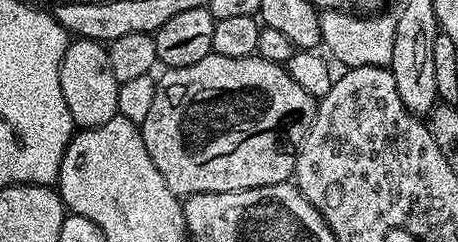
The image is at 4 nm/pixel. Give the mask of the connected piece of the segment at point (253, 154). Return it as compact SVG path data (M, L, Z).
M212 52L204 60L196 60L196 64L161 72L154 84L156 96L152 96L152 109L144 116L140 129L152 164L156 164L173 194L236 192L293 179L298 150L314 123L316 99L292 80L285 66L257 56L233 58Z

